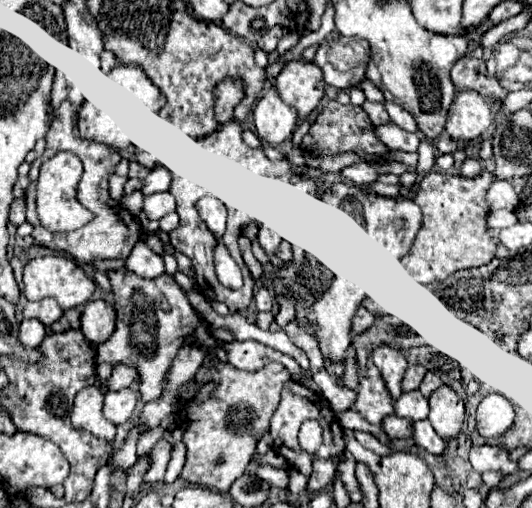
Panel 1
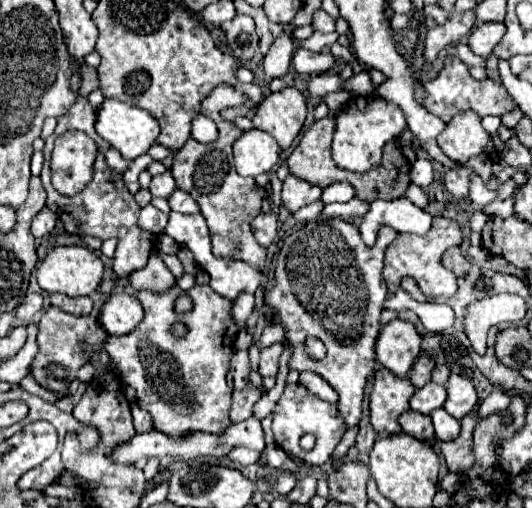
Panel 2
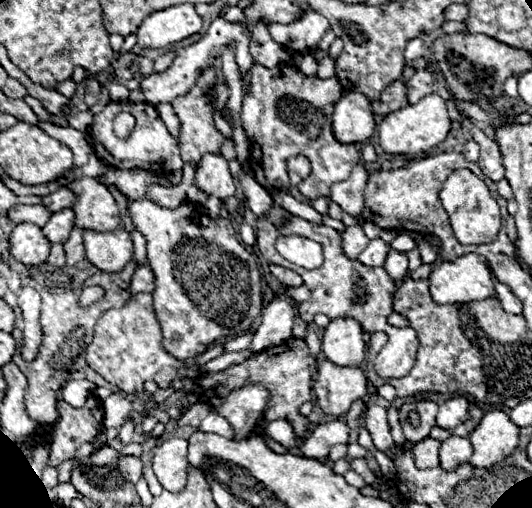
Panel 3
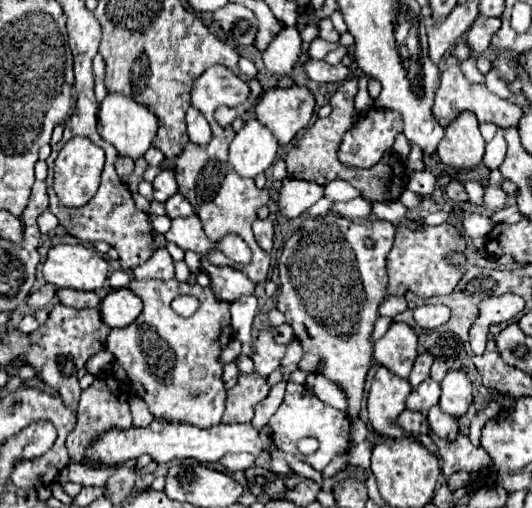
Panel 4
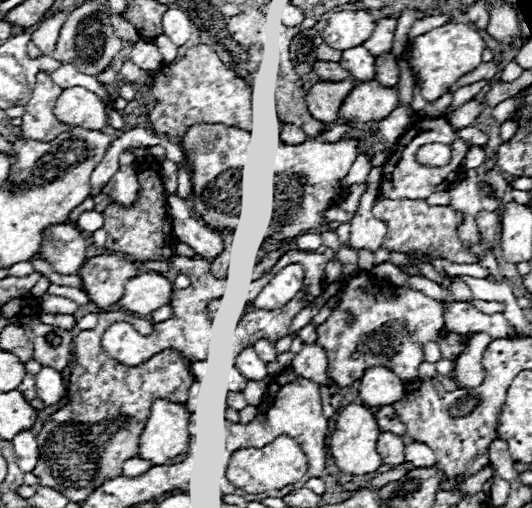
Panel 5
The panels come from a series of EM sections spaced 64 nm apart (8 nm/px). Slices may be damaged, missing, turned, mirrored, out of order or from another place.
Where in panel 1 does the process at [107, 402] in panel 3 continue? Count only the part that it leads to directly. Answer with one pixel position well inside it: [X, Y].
[501, 196]

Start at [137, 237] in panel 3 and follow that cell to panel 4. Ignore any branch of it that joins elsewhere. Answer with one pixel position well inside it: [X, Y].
[383, 324]

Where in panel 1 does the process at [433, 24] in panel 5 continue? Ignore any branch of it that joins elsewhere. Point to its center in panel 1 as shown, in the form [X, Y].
[445, 507]

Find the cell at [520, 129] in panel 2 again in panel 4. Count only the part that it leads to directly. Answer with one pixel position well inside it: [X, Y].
[530, 132]

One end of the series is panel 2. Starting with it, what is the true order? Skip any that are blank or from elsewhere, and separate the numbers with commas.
2, 4, 3, 5, 1

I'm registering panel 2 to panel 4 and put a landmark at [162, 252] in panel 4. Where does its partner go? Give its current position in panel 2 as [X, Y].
[159, 249]

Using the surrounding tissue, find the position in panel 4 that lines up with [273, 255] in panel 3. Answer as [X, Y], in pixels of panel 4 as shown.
[261, 261]

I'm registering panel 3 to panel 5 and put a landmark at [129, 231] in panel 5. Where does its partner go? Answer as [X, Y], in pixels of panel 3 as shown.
[286, 387]

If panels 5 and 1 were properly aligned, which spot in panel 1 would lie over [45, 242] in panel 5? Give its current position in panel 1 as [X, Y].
[350, 46]

